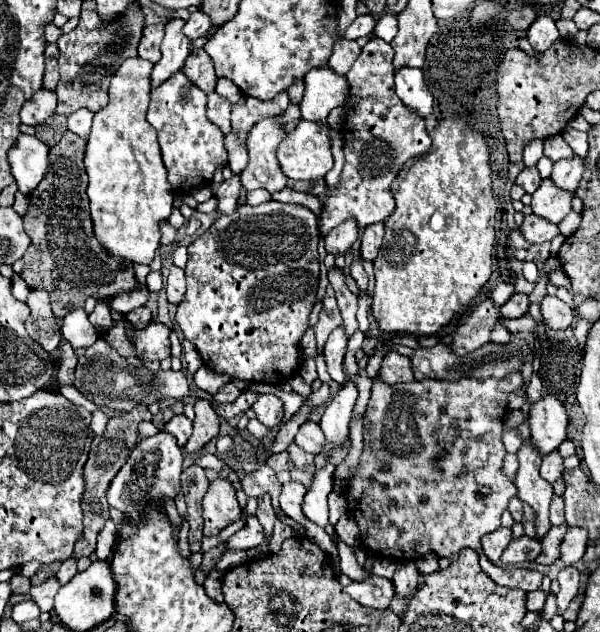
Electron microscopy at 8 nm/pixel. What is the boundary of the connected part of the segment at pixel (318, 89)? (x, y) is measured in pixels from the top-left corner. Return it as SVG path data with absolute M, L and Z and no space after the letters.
M324 66L324 68L314 68L306 74L306 90L304 98L300 102L300 116L310 122L326 122L326 116L330 114L332 108L344 106L348 100L348 82L344 76L334 76L334 72Z

